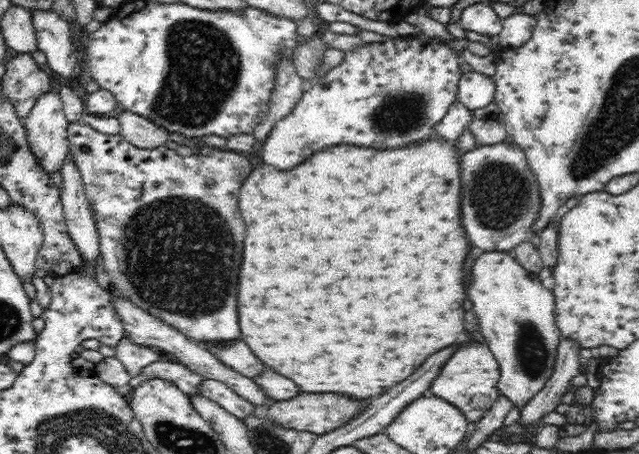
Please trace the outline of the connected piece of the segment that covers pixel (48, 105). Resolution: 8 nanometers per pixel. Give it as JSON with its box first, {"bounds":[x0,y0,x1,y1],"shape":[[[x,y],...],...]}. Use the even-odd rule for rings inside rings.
{"bounds":[24,93,70,177],"shape":[[[47,93],[39,97],[31,112],[24,119],[27,142],[39,167],[51,177],[62,169],[63,163],[70,154],[68,141],[69,119],[64,113],[61,97],[57,93]]]}

